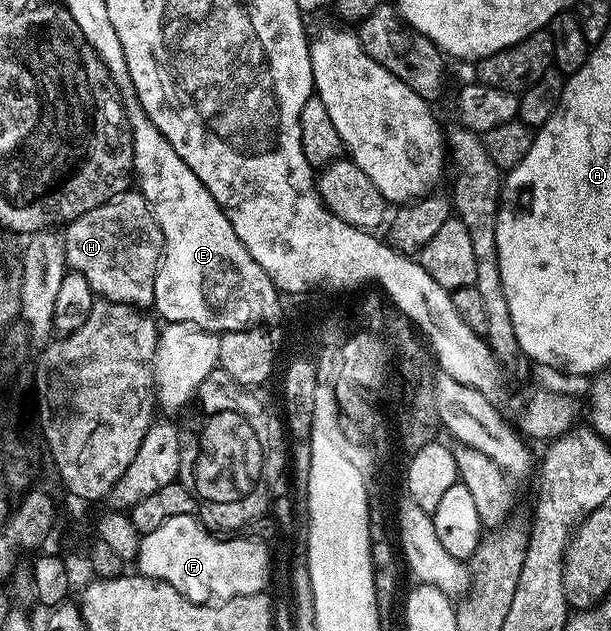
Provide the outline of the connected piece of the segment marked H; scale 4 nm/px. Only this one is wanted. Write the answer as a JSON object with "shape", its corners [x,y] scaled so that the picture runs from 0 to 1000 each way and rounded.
{"shape":[[[208,301],[190,315],[144,333],[105,361],[108,417],[144,441],[155,471],[244,490],[252,479],[255,428],[265,417],[265,366],[232,306]]]}

